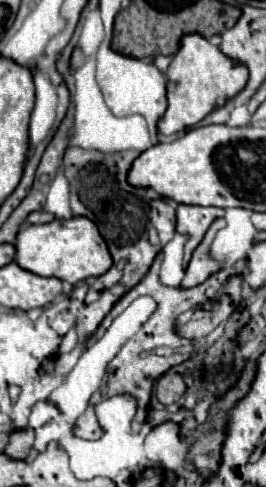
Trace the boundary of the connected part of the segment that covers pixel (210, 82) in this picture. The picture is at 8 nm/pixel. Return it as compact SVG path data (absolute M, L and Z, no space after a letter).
M197 32L183 36L179 52L175 54L173 60L172 57L173 55L160 55L154 60L154 64L161 71L167 70L165 76L169 80L169 92L167 92L169 106L165 116L161 118L161 134L165 136L199 124L209 112L223 106L227 100L235 98L249 80L249 70L245 64L231 60L227 54L221 52L219 46L213 46L205 36Z

